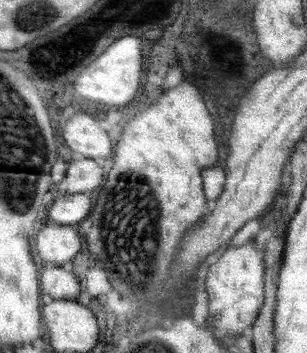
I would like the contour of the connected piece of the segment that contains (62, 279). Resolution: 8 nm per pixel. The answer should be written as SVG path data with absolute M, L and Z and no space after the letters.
M47 266L43 270L43 294L53 300L71 300L81 294L83 286L79 278L73 272L67 272L65 268Z

